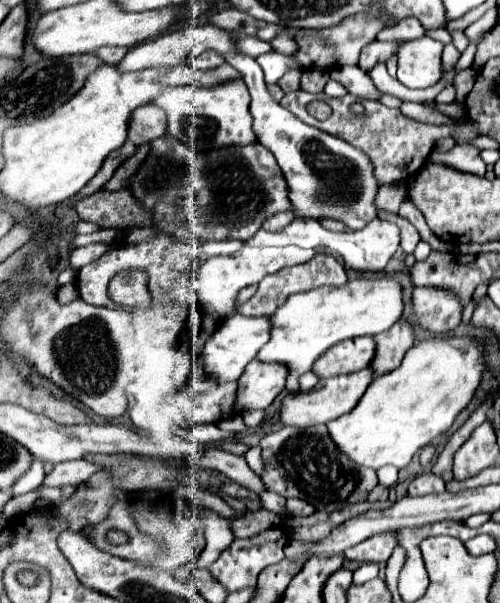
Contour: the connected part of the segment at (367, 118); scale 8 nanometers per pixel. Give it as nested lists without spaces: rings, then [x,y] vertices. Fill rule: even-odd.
[[[295,90],[295,92],[285,94],[279,104],[291,112],[307,112],[305,104],[311,100],[327,102],[333,108],[333,114],[325,122],[319,122],[309,114],[309,124],[319,126],[323,132],[339,136],[341,140],[349,142],[351,146],[363,150],[373,162],[375,178],[377,178],[379,186],[391,186],[391,184],[409,180],[407,166],[413,162],[415,154],[417,154],[417,160],[427,160],[435,142],[439,142],[441,138],[449,138],[453,134],[451,126],[435,126],[435,124],[427,124],[427,122],[417,122],[417,120],[405,116],[399,108],[393,110],[393,108],[387,108],[387,106],[383,106],[379,102],[371,102],[371,100],[361,100],[365,106],[365,112],[355,114],[349,110],[349,106],[353,102],[357,102],[357,98],[351,94],[347,94],[345,98],[329,98],[325,92],[309,94],[305,90]]]

